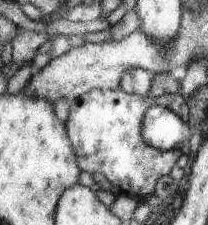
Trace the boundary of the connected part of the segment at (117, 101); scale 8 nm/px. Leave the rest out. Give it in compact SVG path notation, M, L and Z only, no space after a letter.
M118 89L89 91L70 102L67 135L79 156L80 168L88 174L104 174L104 178L119 188L120 195L142 200L154 194L156 182L170 174L176 166L176 160L182 156L182 150L160 150L144 142L142 138L142 121L148 108L163 106L189 124L188 104L180 92L165 94L158 98L130 94Z

